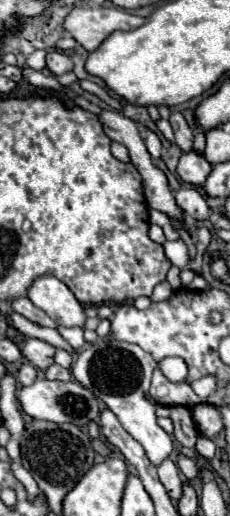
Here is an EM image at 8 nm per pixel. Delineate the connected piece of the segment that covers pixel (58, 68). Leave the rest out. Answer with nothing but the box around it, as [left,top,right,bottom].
[46,51,72,75]

